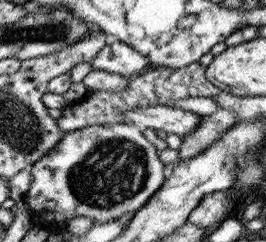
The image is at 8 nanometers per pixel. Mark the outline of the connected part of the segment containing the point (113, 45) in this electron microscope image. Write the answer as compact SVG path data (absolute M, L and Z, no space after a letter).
M108 42L89 62L92 69L117 73L121 76L134 76L148 69L149 61L125 43Z

